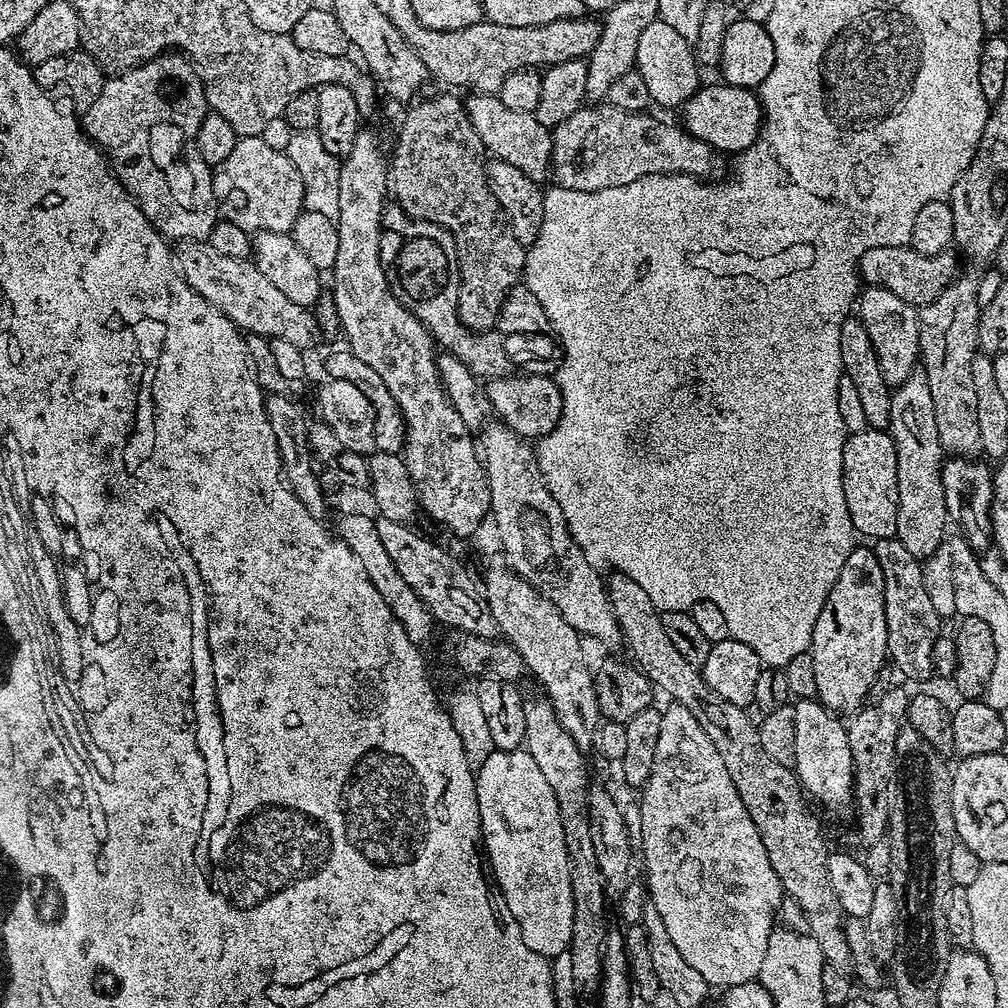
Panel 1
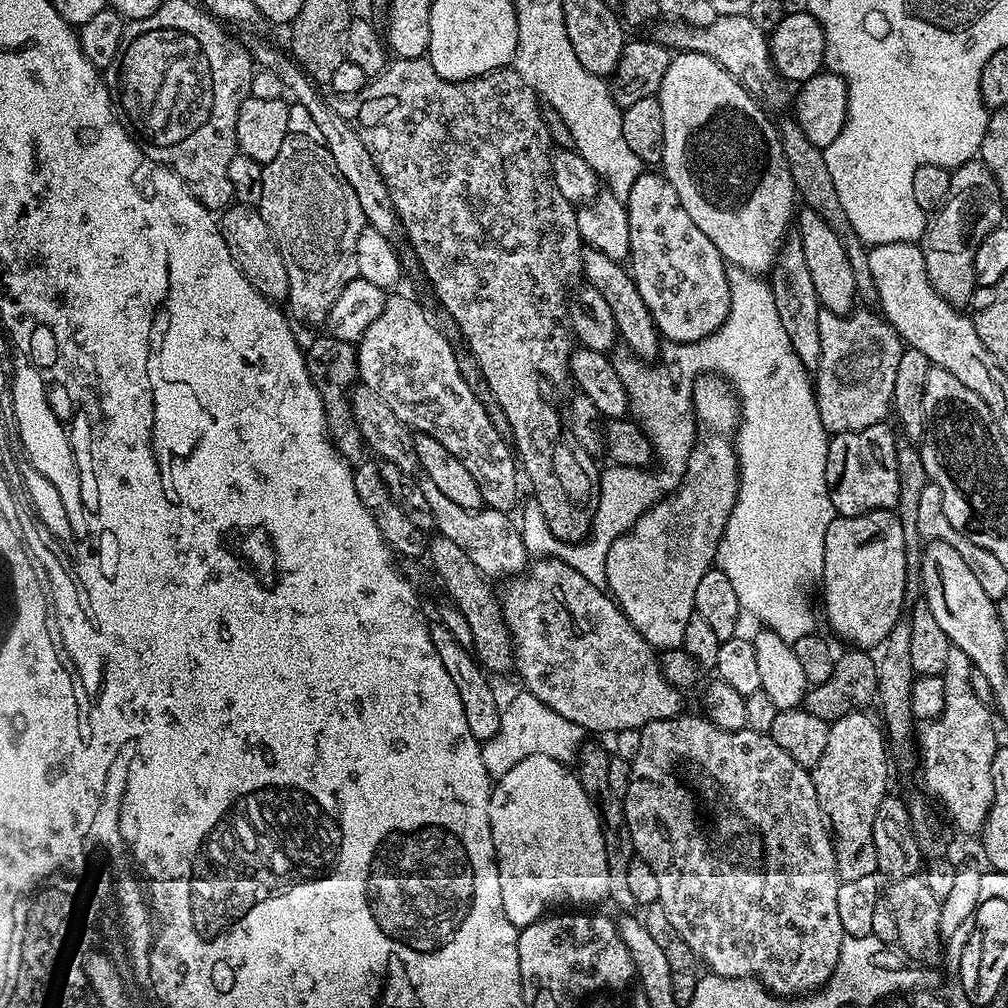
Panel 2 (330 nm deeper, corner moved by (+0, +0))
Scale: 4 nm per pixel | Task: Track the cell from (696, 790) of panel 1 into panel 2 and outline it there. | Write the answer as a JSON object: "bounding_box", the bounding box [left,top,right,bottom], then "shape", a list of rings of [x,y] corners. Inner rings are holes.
{"bounding_box":[604,374,740,644],"shape":[[[715,374],[697,376],[696,384],[692,388],[692,405],[696,407],[696,419],[702,435],[693,446],[692,453],[688,455],[688,469],[684,472],[680,483],[676,485],[673,491],[661,496],[651,508],[643,509],[640,515],[633,519],[627,531],[617,535],[616,541],[608,548],[608,557],[604,559],[604,584],[612,599],[620,605],[628,621],[641,630],[660,628],[661,634],[668,636],[668,642],[672,644],[677,643],[679,638],[686,634],[688,617],[696,610],[694,606],[694,590],[698,590],[698,582],[701,580],[702,574],[706,574],[706,570],[713,567],[716,558],[716,544],[720,541],[721,536],[724,535],[724,527],[736,505],[736,495],[740,489],[740,463],[736,461],[736,445],[733,440],[736,426],[740,423],[740,401],[736,393],[733,392],[732,385],[723,376]]]}

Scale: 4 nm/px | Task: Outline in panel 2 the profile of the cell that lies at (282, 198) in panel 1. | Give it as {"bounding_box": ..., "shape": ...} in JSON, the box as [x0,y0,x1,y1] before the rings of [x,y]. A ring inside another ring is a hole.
{"bounding_box":[258,134,366,325],"shape":[[[290,134],[286,142],[282,142],[282,150],[278,150],[274,162],[264,165],[258,211],[266,226],[270,226],[272,237],[282,254],[282,262],[286,262],[286,274],[290,278],[286,308],[291,319],[301,320],[304,324],[323,325],[334,302],[338,302],[338,294],[342,294],[345,286],[360,275],[356,247],[358,234],[366,227],[366,221],[362,206],[358,206],[358,194],[350,190],[338,166],[334,166],[334,158],[330,158],[321,141]]]}

